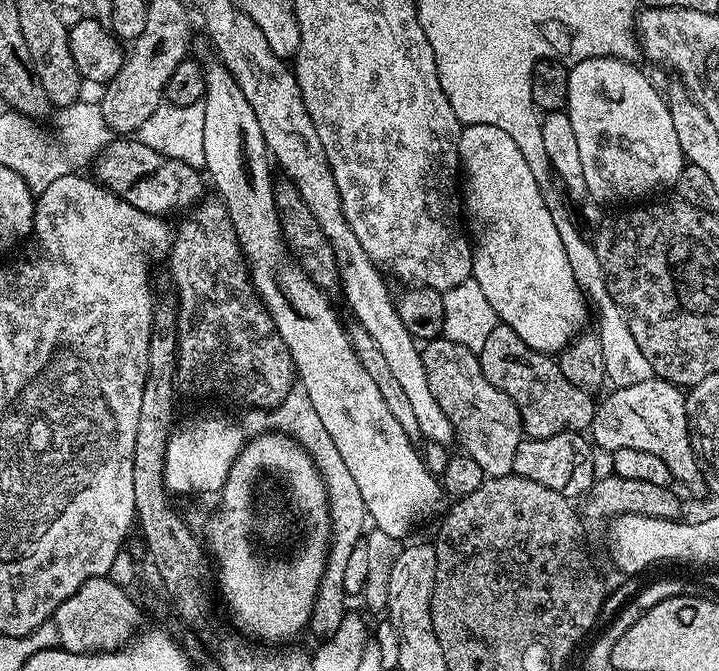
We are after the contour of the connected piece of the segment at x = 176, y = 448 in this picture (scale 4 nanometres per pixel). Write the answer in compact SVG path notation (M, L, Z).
M204 416L201 420L177 423L168 435L164 487L169 493L188 496L191 492L216 492L223 489L230 474L230 466L238 458L246 443L246 435L232 420L220 416Z

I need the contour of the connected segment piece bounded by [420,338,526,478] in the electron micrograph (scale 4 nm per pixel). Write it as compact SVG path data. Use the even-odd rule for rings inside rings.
M443 338L427 341L420 353L430 382L430 394L450 420L455 439L460 440L463 455L474 458L482 466L485 477L513 475L514 454L526 438L518 406L506 394L499 392L482 374L480 357L466 346Z

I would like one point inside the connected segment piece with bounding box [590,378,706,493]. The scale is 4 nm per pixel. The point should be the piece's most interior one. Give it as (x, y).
(650, 415)

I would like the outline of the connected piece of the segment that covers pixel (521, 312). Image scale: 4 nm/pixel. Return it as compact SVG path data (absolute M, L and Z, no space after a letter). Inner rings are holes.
M463 125L458 150L462 169L462 212L474 245L471 279L482 286L482 294L486 294L486 302L494 306L499 323L510 326L526 346L539 352L559 354L574 337L585 331L590 304L570 270L565 247L540 193L541 181L536 181L533 165L523 158L513 138L496 126Z

